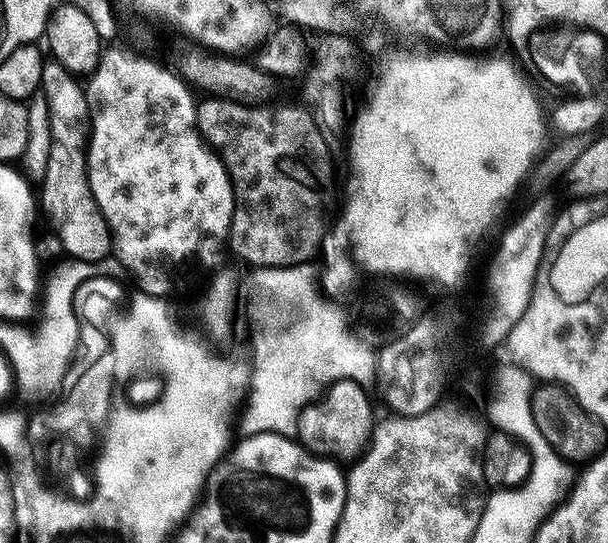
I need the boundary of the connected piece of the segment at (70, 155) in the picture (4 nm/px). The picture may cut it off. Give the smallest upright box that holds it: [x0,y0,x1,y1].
[39,60,113,264]

